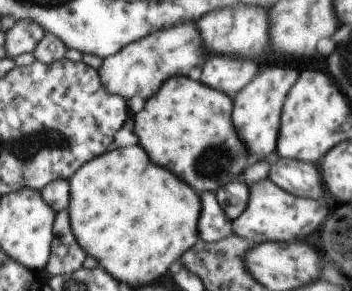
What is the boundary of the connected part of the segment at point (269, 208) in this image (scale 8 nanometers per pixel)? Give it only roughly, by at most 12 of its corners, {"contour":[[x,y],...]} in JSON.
{"contour":[[270,178],[249,187],[233,234],[254,244],[304,241],[328,202]]}

